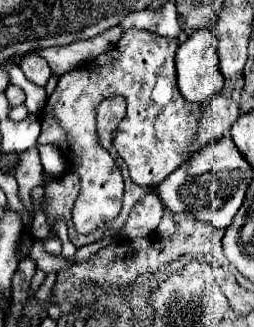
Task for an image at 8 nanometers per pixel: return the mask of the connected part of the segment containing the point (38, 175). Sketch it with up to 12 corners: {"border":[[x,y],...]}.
{"border":[[36,148],[20,154],[18,198],[32,210],[30,190],[44,186]]}

